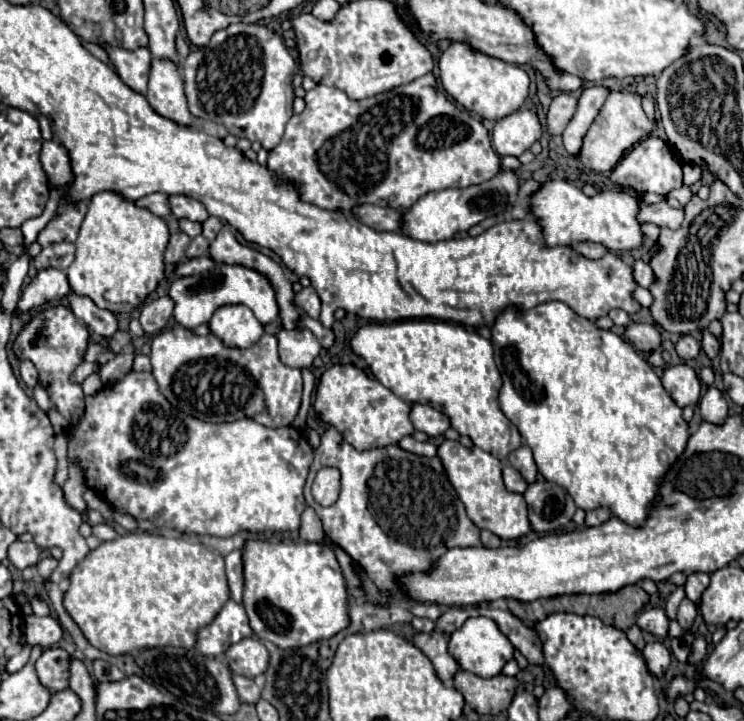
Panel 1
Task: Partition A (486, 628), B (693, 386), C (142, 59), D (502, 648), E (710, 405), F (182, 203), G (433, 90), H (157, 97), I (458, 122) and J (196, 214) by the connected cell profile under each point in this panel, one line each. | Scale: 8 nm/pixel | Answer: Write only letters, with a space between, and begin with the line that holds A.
A D
B
C
E
F J
G I
H

